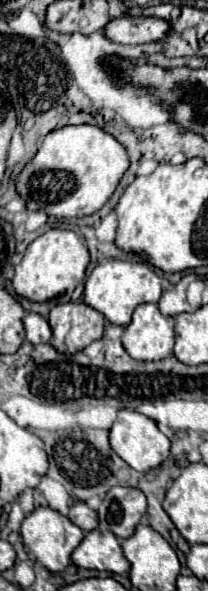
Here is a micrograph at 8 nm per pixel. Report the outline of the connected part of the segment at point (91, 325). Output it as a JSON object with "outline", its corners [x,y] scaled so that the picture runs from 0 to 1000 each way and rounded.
{"outline":[[[284,513],[236,530],[236,550],[255,557],[245,584],[313,601],[351,601],[457,574],[486,574],[505,536],[409,513]]]}

